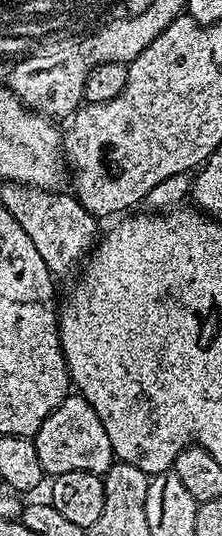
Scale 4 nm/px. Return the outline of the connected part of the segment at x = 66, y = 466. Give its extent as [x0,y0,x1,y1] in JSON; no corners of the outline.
[33,393,115,476]

